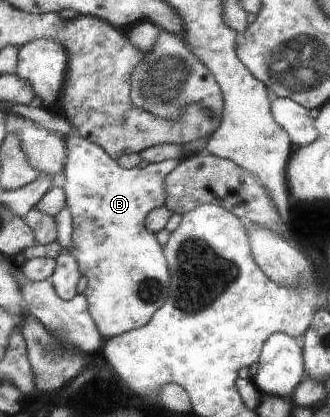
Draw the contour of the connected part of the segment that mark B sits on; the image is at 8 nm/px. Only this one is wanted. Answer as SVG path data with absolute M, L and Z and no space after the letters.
M69 135L65 138L69 154L62 171L65 177L62 188L66 207L71 213L73 243L64 250L71 251L75 255L79 263L79 273L87 277L87 287L83 295L87 299L87 307L95 327L107 341L148 325L153 313L158 311L167 299L169 289L167 261L163 257L163 248L155 237L156 233L148 229L145 221L153 209L165 207L165 197L168 196L165 177L177 168L179 161L169 159L150 163L146 167L124 168L95 142L78 135Z

